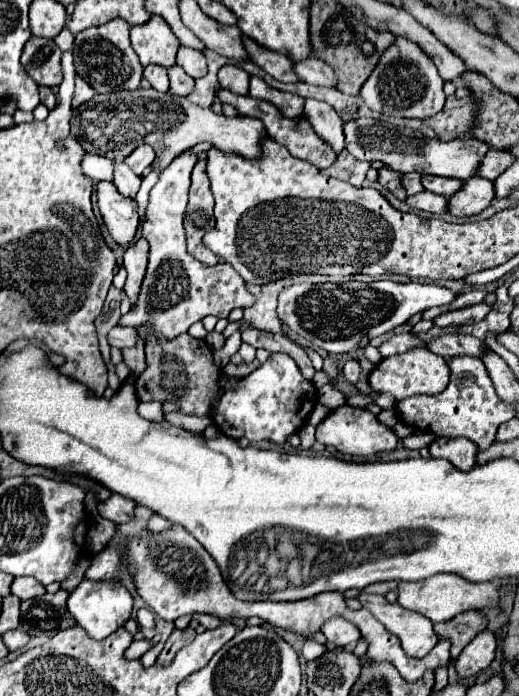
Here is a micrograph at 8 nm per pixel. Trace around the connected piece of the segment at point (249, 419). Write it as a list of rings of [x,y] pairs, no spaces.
[[[271,354],[265,364],[239,382],[237,390],[221,396],[221,402],[211,418],[221,434],[229,438],[247,438],[249,442],[269,440],[283,444],[289,434],[305,426],[315,402],[315,386],[305,382],[299,368],[295,368],[295,360],[289,354]]]

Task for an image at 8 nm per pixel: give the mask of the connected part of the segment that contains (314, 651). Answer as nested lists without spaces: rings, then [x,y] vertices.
[[[307,640],[305,646],[303,646],[303,650],[301,650],[301,654],[307,660],[317,660],[317,658],[321,658],[325,654],[325,646],[319,644],[319,642],[315,642],[315,640]]]

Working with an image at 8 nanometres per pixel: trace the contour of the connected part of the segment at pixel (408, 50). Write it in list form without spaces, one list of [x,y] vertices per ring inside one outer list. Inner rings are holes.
[[[397,38],[395,44],[391,44],[385,50],[377,68],[373,70],[369,80],[363,84],[361,98],[373,112],[399,116],[399,118],[417,118],[417,120],[427,120],[435,116],[437,112],[443,110],[443,104],[445,104],[443,80],[437,74],[435,64],[429,60],[429,56],[425,56],[425,52],[417,44],[405,38]],[[387,104],[411,104],[411,106],[395,108]]]

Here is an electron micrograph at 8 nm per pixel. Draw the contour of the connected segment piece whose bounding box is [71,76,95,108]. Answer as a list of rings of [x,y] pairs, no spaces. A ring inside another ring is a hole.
[[[77,76],[77,78],[75,78],[75,94],[73,94],[73,104],[71,104],[71,108],[89,102],[89,98],[93,98],[93,96],[95,96],[95,90],[93,90],[83,78]]]

